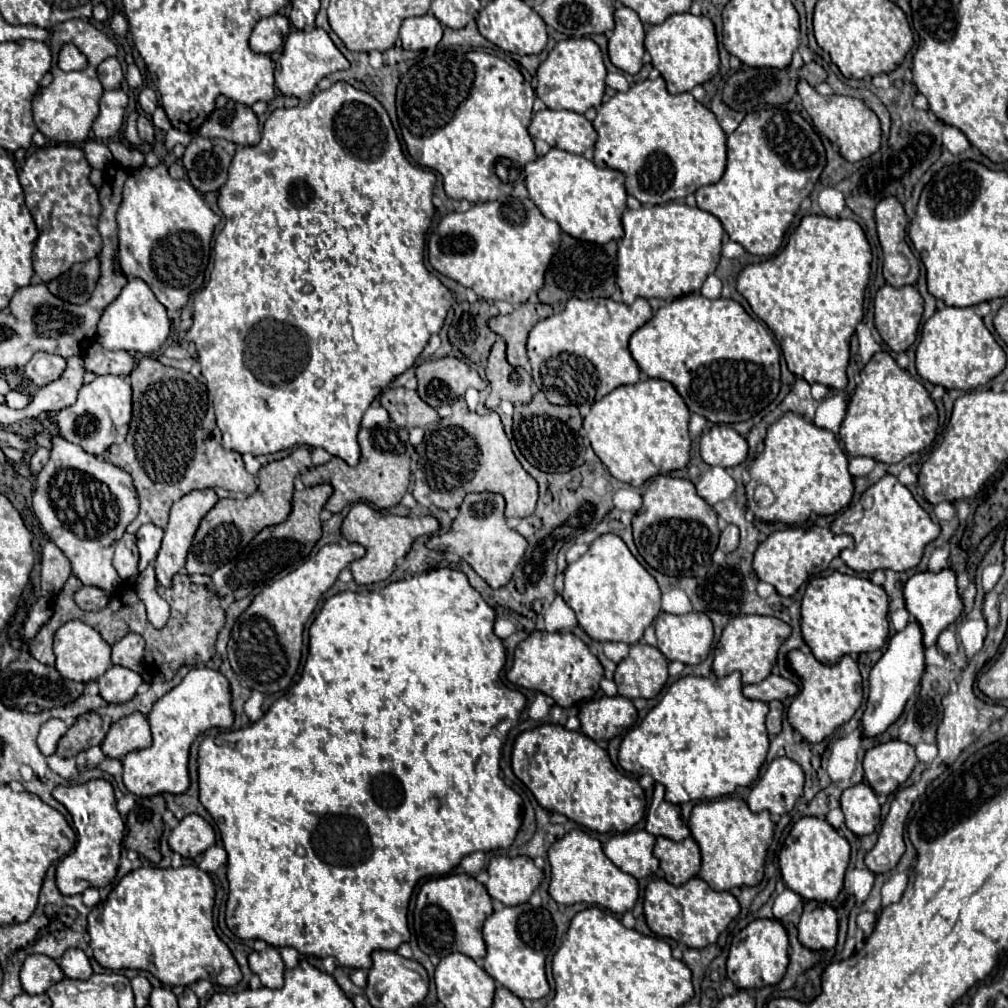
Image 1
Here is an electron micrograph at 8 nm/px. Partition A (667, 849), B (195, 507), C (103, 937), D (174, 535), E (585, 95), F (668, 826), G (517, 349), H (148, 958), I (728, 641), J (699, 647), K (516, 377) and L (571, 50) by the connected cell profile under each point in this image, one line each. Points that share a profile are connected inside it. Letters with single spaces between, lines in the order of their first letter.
A
B D
C H
E L
F
G
I
J
K

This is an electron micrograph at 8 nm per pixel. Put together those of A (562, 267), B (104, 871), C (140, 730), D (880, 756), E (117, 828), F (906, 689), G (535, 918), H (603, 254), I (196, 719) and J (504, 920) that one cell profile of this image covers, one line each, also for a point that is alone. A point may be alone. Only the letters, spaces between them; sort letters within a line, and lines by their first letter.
A H
B E
C
D
F
G J
I

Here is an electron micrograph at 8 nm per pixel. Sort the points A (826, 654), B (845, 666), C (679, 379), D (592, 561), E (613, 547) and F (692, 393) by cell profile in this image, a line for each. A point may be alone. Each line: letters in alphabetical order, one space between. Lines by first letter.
A
B
C F
D E

